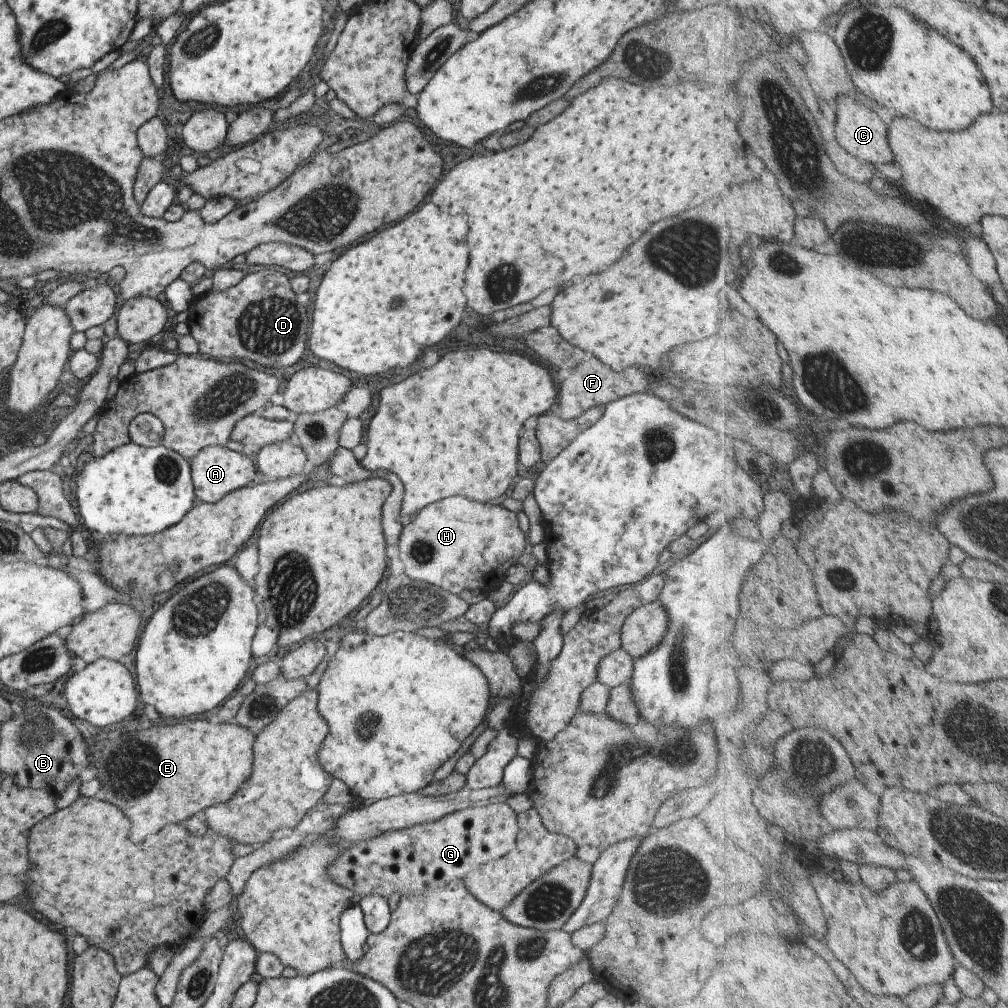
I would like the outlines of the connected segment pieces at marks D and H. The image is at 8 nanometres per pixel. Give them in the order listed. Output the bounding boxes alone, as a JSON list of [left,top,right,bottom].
[[187,270,308,371],[397,498,526,595]]

